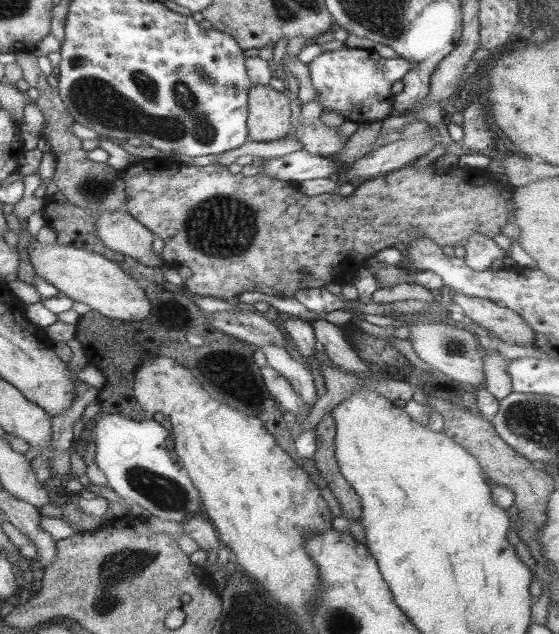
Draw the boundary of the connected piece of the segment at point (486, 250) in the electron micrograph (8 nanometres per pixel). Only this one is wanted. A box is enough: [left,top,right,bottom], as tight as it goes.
[463,232,509,271]

